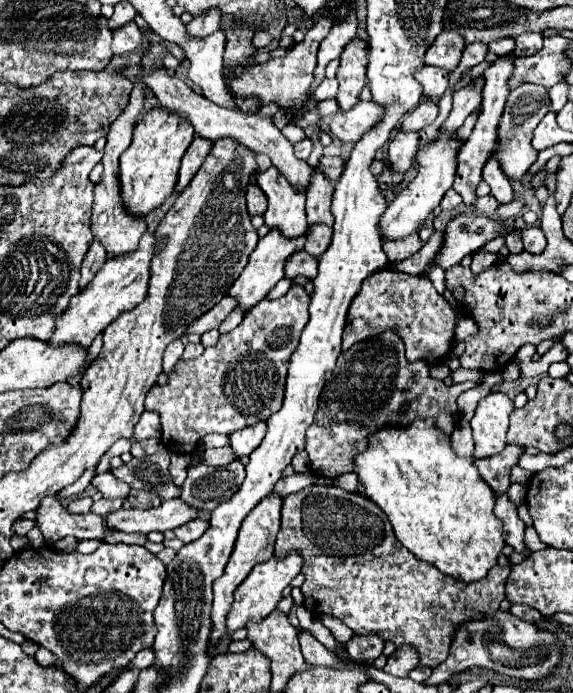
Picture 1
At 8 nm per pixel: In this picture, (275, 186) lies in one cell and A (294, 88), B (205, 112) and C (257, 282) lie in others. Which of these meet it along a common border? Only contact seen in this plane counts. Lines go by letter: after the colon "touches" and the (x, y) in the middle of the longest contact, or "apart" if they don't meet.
A: apart
B: touches (287, 179)
C: touches (285, 236)

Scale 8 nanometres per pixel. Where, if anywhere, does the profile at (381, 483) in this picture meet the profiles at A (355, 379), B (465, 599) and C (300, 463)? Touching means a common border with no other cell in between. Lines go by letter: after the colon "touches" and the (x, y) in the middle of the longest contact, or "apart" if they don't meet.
A: touches (401, 427)
B: touches (414, 555)
C: apart

